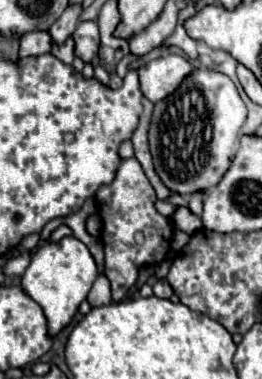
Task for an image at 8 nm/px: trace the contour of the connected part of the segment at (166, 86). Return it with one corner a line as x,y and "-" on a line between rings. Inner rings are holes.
166,54
148,62
137,71
143,95
156,103
180,86
180,82
192,72
192,66
184,56

